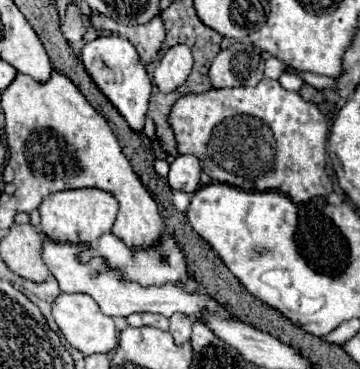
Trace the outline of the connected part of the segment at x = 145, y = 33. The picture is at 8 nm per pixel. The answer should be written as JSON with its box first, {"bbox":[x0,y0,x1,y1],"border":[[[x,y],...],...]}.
{"bbox":[116,16,164,64],"border":[[[160,16],[152,18],[148,24],[140,24],[140,26],[118,24],[116,32],[134,44],[134,48],[144,64],[150,64],[158,58],[160,46],[164,42],[164,24],[162,24]]]}

